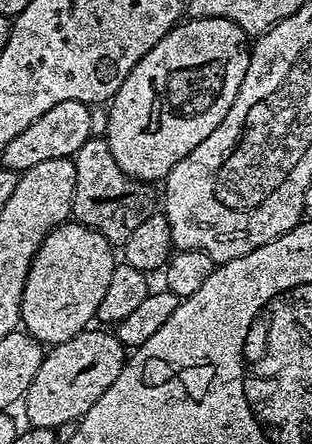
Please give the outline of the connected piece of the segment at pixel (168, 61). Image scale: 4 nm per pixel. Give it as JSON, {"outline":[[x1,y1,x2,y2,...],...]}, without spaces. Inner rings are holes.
{"outline":[[188,19,177,23,158,45,154,45,154,49,150,49,150,53,146,53,146,57,138,61,138,65,134,65,134,69,130,69,126,81,122,81,118,93,107,104,110,129,106,138,110,153,114,153,114,161,135,179,167,179,182,157,198,149,198,145,222,125,230,105,234,105,234,97,238,97,242,77,246,77,249,54,249,36,234,21]]}

